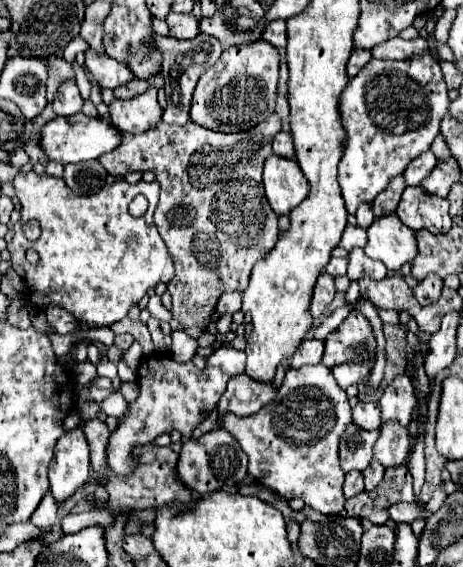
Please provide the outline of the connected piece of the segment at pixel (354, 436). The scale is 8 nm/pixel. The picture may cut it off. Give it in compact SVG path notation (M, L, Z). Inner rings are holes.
M348 424L342 440L340 440L340 468L344 472L364 470L372 462L372 448L378 440L380 430L360 430L358 426Z

